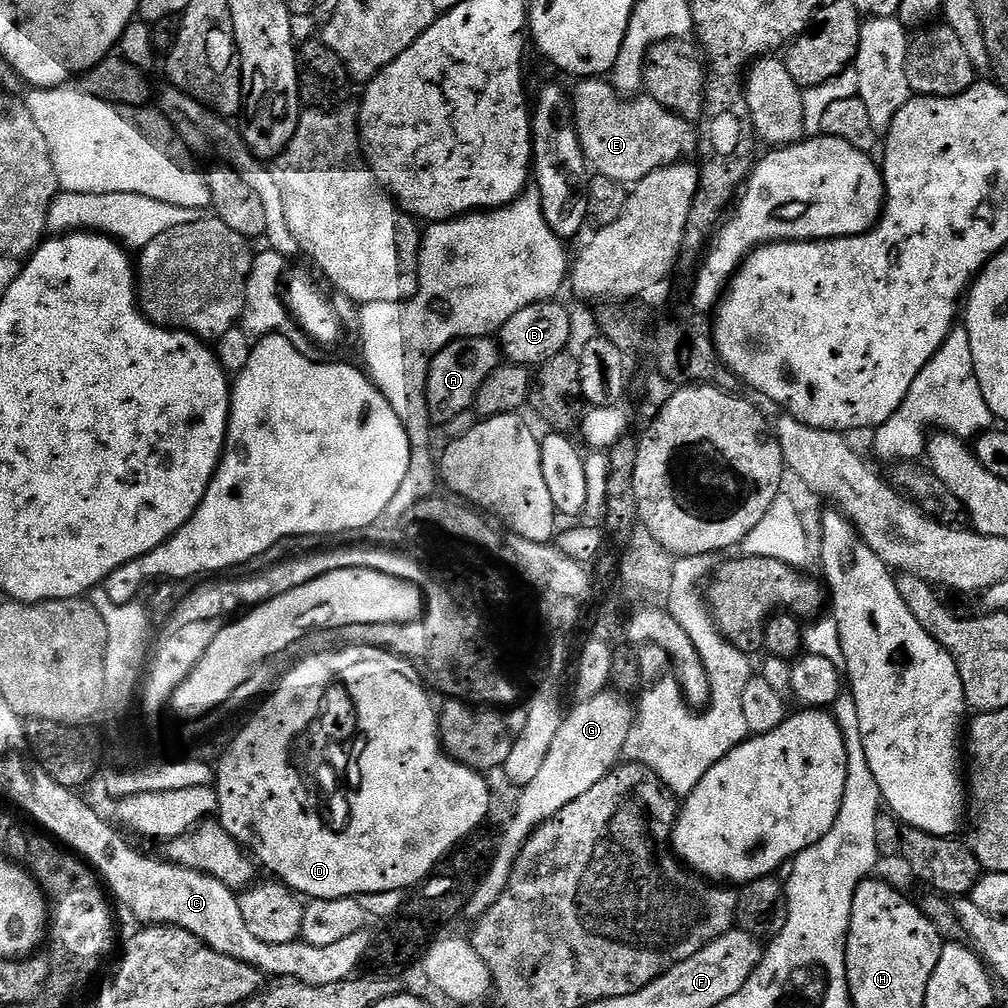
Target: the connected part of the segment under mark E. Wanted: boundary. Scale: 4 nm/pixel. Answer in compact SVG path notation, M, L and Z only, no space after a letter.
M584 78L579 81L576 89L571 89L572 116L576 120L576 133L584 151L584 159L600 171L599 175L613 184L621 186L636 185L640 179L646 178L651 172L662 170L666 166L677 163L681 159L684 147L688 144L689 121L678 114L666 110L654 98L645 94L636 94L625 98L604 78Z

